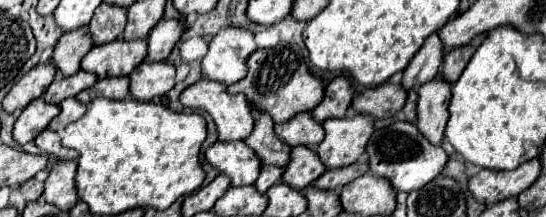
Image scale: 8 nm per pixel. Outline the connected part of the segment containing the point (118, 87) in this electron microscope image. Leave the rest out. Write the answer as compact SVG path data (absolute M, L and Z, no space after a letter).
M103 78L97 80L91 88L79 92L79 96L75 96L75 100L79 100L81 104L89 104L91 100L103 96L109 100L123 100L129 94L129 80L127 78Z

